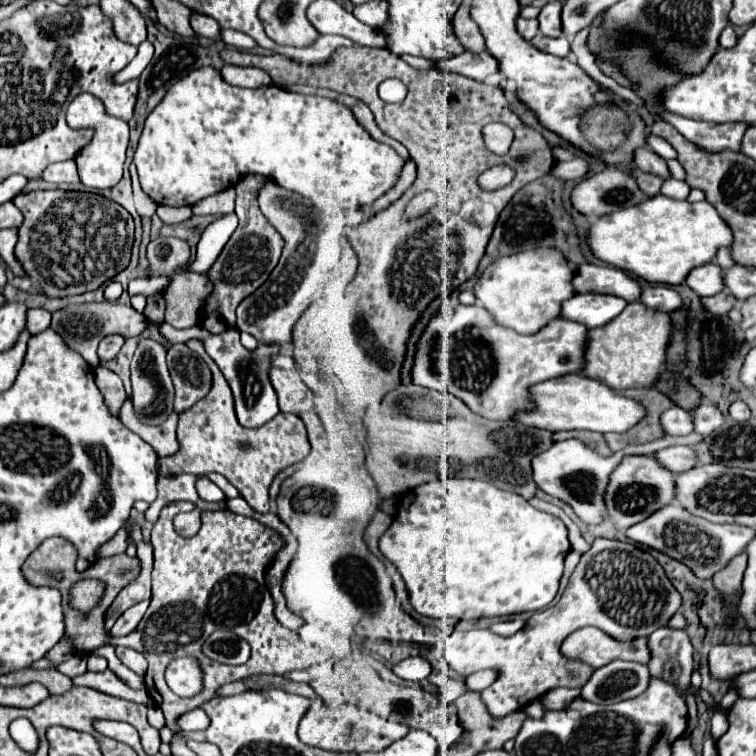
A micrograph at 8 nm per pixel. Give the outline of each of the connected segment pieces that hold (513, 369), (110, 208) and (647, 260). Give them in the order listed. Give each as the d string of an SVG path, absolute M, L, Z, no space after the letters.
M460 305L450 319L442 311L430 319L416 343L410 377L414 385L458 397L486 419L508 421L516 409L530 407L530 385L574 371L580 373L586 333L584 325L556 317L538 333L520 335L500 327L482 305Z
M60 189L20 193L14 205L24 215L14 255L46 297L78 295L80 287L98 289L128 265L128 237L134 237L134 221L122 205L96 193Z
M656 195L590 223L586 243L594 257L616 269L632 273L648 283L678 285L686 279L690 269L712 261L718 247L730 247L732 231L708 201L688 203Z

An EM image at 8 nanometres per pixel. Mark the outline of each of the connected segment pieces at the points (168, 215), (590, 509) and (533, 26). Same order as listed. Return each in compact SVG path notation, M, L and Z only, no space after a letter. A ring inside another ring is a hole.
M158 207L156 209L156 215L164 221L164 223L182 223L190 217L190 207L180 207L180 209L174 209L174 207Z
M568 439L554 443L550 449L532 457L532 477L542 491L572 505L584 523L600 523L606 519L606 513L602 513L602 493L606 489L606 481L624 455L624 451L618 451L610 457L600 457L578 439Z
M518 19L518 33L526 41L532 41L532 37L538 33L538 21L536 19Z

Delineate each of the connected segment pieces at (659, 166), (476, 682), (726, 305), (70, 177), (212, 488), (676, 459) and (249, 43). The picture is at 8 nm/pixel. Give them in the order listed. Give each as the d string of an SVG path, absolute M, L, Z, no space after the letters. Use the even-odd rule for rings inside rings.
M642 147L642 149L636 149L636 155L634 155L634 165L642 171L642 173L652 173L664 181L668 181L672 177L666 161L662 157L658 157L654 151L650 151L648 147Z
M478 671L470 677L466 677L466 687L470 691L484 691L486 687L490 687L494 683L494 677L496 677L494 671Z
M726 291L722 293L716 293L712 297L700 297L700 303L702 307L708 311L708 313L714 313L714 315L726 315L730 311L730 307L734 305L736 299L728 297Z
M74 161L54 163L42 173L42 177L50 183L78 183L78 171Z
M200 475L200 477L198 477L198 481L196 481L196 491L198 491L198 495L200 495L202 499L206 499L206 501L222 501L222 499L226 499L224 493L222 493L206 475Z
M666 447L666 449L660 449L654 453L654 459L670 469L672 473L682 473L690 467L696 465L694 461L694 451L690 447Z
M224 29L224 31L222 31L222 41L224 41L226 45L238 47L238 49L252 49L252 47L258 45L252 37L248 37L246 33L234 31L234 29Z

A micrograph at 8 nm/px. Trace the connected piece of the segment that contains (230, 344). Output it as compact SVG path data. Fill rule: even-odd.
M162 323L158 325L160 329L160 335L170 343L186 343L188 339L200 339L204 341L204 347L206 347L206 353L216 361L216 365L220 367L220 371L224 373L232 393L234 393L234 407L236 407L236 417L240 421L242 427L246 429L258 429L262 425L266 425L270 419L274 419L280 409L278 409L278 401L276 401L276 393L270 385L270 379L268 379L268 369L270 369L270 355L278 351L278 347L272 347L272 345L260 345L256 353L250 353L246 351L242 345L240 345L240 335L238 331L234 329L228 329L220 335L210 335L204 327L198 327L198 329L174 329L170 323Z

